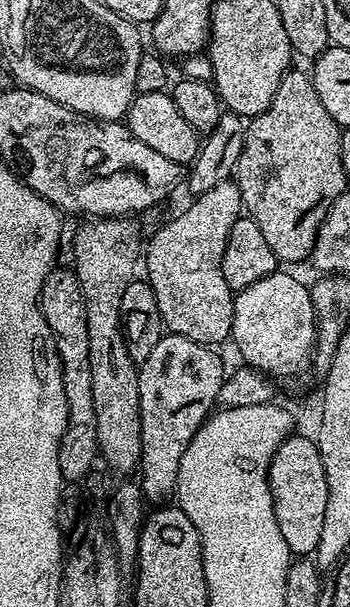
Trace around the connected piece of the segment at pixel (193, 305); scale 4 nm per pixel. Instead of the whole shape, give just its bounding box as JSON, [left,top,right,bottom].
[143,179,243,347]

